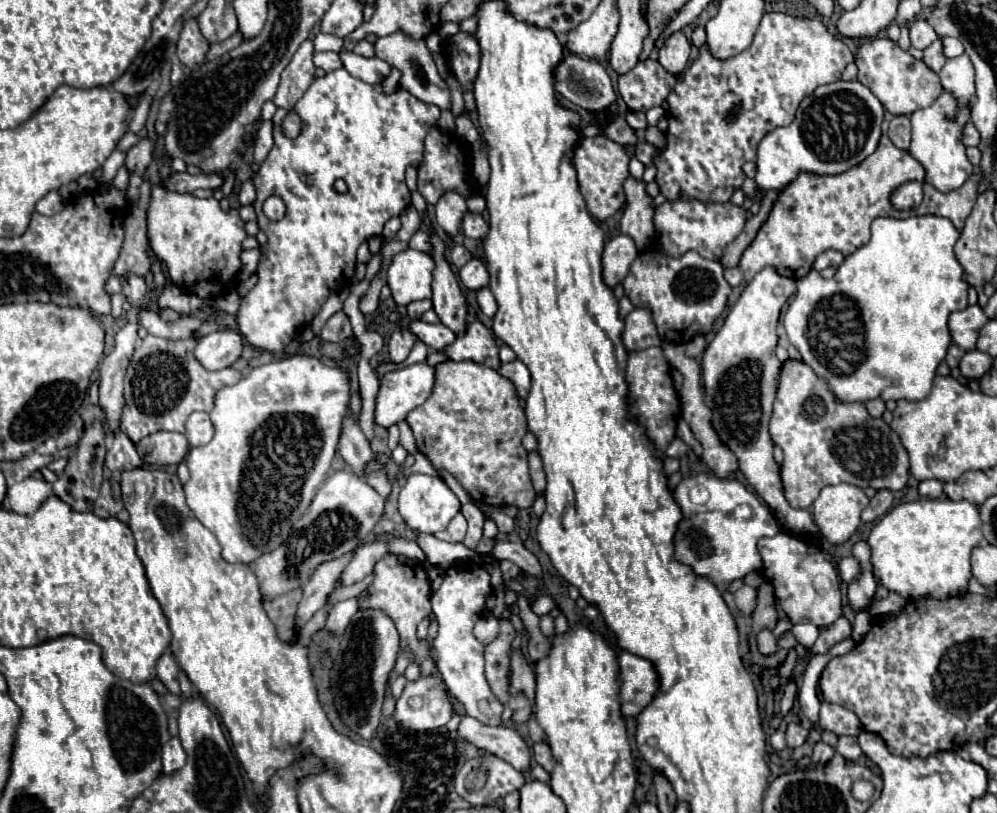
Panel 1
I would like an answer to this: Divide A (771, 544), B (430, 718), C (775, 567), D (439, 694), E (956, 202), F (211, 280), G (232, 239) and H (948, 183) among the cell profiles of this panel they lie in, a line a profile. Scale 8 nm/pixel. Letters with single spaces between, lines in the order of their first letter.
A C
B D
E
F G
H

